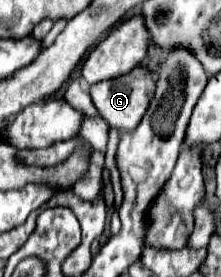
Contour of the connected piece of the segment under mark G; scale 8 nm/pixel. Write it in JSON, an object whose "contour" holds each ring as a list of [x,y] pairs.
{"contour":[[[141,66],[133,68],[129,74],[123,74],[123,76],[113,78],[113,80],[97,82],[97,84],[93,84],[89,88],[91,100],[93,100],[95,108],[99,110],[101,118],[109,126],[113,126],[113,128],[117,128],[121,132],[129,132],[129,130],[133,130],[139,124],[139,120],[143,118],[143,112],[147,110],[147,104],[151,100],[151,92],[153,90],[155,90],[155,82],[153,82],[151,74],[145,68],[141,68]]]}

